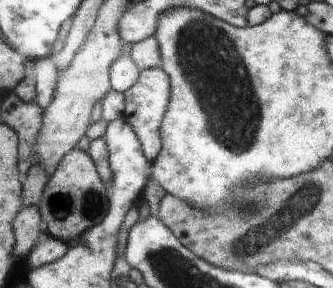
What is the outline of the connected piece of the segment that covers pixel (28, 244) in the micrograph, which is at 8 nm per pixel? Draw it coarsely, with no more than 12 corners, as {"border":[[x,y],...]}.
{"border":[[38,204],[16,215],[16,255],[31,253],[41,235]]}

